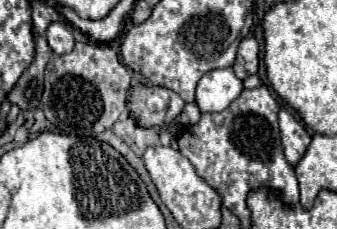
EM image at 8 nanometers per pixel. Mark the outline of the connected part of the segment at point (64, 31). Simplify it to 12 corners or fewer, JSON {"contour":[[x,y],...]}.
{"contour":[[64,23],[46,31],[50,49],[58,55],[74,49],[74,37]]}

